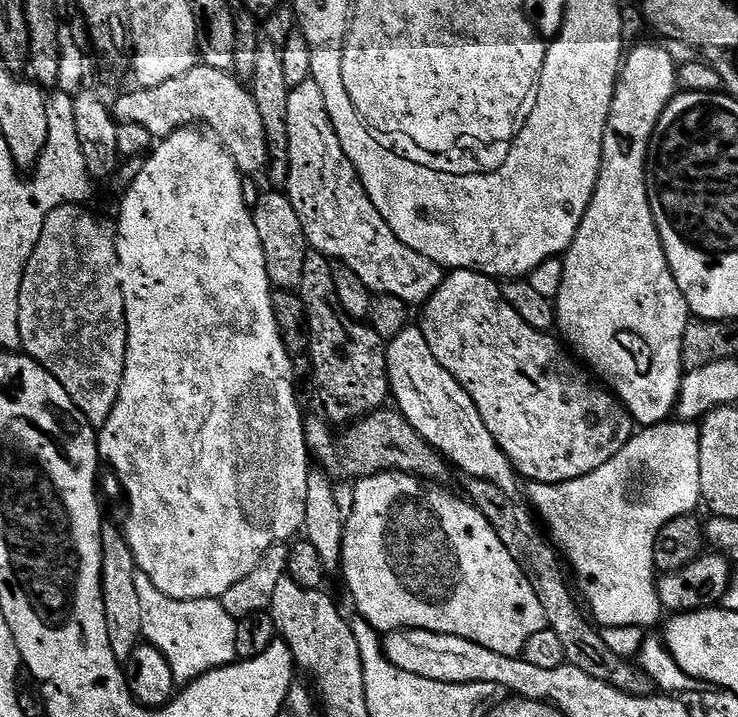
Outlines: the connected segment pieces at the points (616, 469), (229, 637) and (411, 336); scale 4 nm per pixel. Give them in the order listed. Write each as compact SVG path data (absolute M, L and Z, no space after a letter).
M688 422L672 423L641 427L628 439L626 446L622 446L622 450L618 450L618 454L610 458L610 462L598 466L598 470L582 478L568 480L564 484L532 482L527 485L528 496L533 504L531 507L539 513L542 520L544 515L543 523L562 552L564 547L563 555L566 560L568 555L567 563L570 568L572 563L572 568L576 571L577 578L584 583L584 592L592 603L591 619L601 629L652 628L656 623L659 625L660 616L665 615L656 589L658 569L654 558L654 542L662 526L679 516L693 515L697 511L695 508L699 509L702 504L698 466L700 429Z
M141 571L136 573L136 585L138 599L142 602L143 639L168 659L177 685L190 684L210 670L237 663L238 622L226 614L219 600L175 600L162 594L162 590L158 590L158 586L154 586Z
M409 326L387 341L388 382L395 407L408 419L410 426L429 446L436 449L449 465L461 468L465 477L489 480L512 494L517 490L518 473L508 455L496 445L482 418L466 403L460 383L434 358L422 330Z

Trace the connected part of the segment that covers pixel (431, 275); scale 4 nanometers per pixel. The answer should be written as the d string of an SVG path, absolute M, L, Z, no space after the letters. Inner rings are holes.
M309 78L289 91L286 102L286 130L288 131L286 195L302 222L307 247L333 261L345 264L354 274L358 274L358 278L368 287L369 292L380 296L393 296L410 306L423 305L424 301L434 294L434 290L438 290L446 275L445 269L425 256L410 251L402 242L398 242L394 230L386 226L382 214L378 214L374 202L370 202L350 158L346 158L342 142L338 142L338 134L326 110L326 101L318 91L318 82Z

